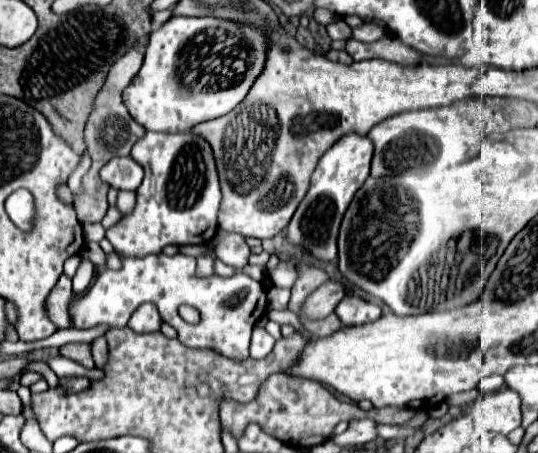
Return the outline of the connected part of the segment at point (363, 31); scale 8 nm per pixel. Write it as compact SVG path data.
M363 22L359 28L353 30L353 36L355 36L357 40L363 40L363 42L367 40L367 42L371 42L371 40L377 40L377 38L383 36L383 28L377 26L377 24L373 24L373 22Z

